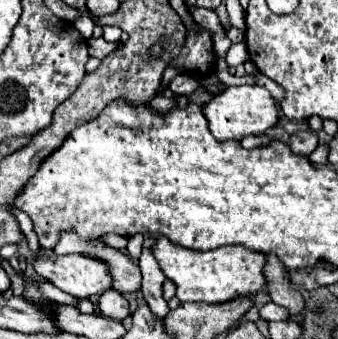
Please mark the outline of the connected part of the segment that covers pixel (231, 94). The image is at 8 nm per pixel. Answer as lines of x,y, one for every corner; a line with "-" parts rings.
240,85
240,87
226,87
222,93
218,93
206,107
204,115
208,119
210,131
218,141
236,139
240,141
244,135
262,135
266,129
274,127
278,123
278,105
272,99
272,95
258,85

